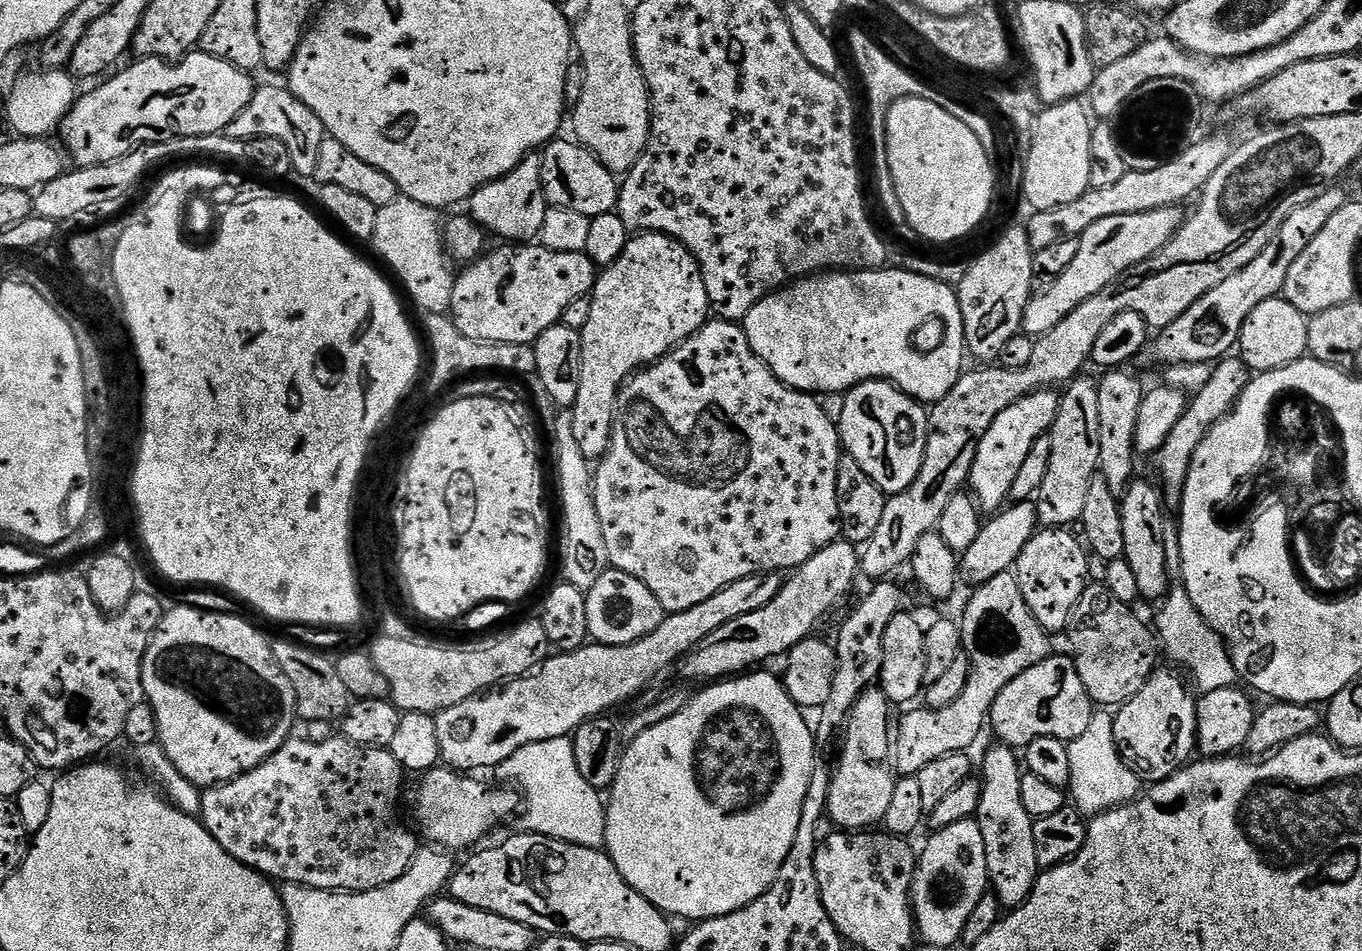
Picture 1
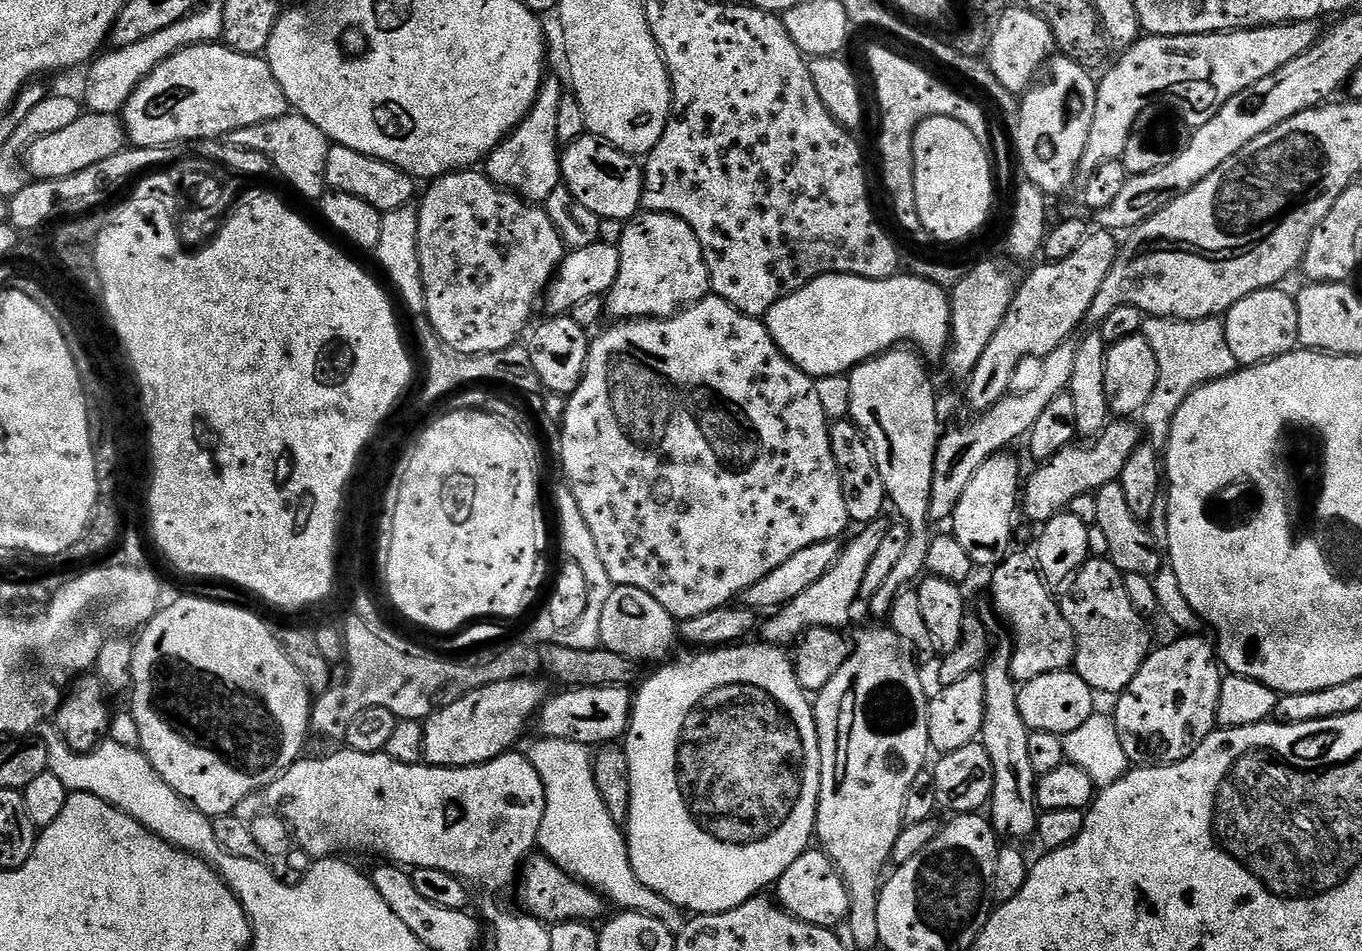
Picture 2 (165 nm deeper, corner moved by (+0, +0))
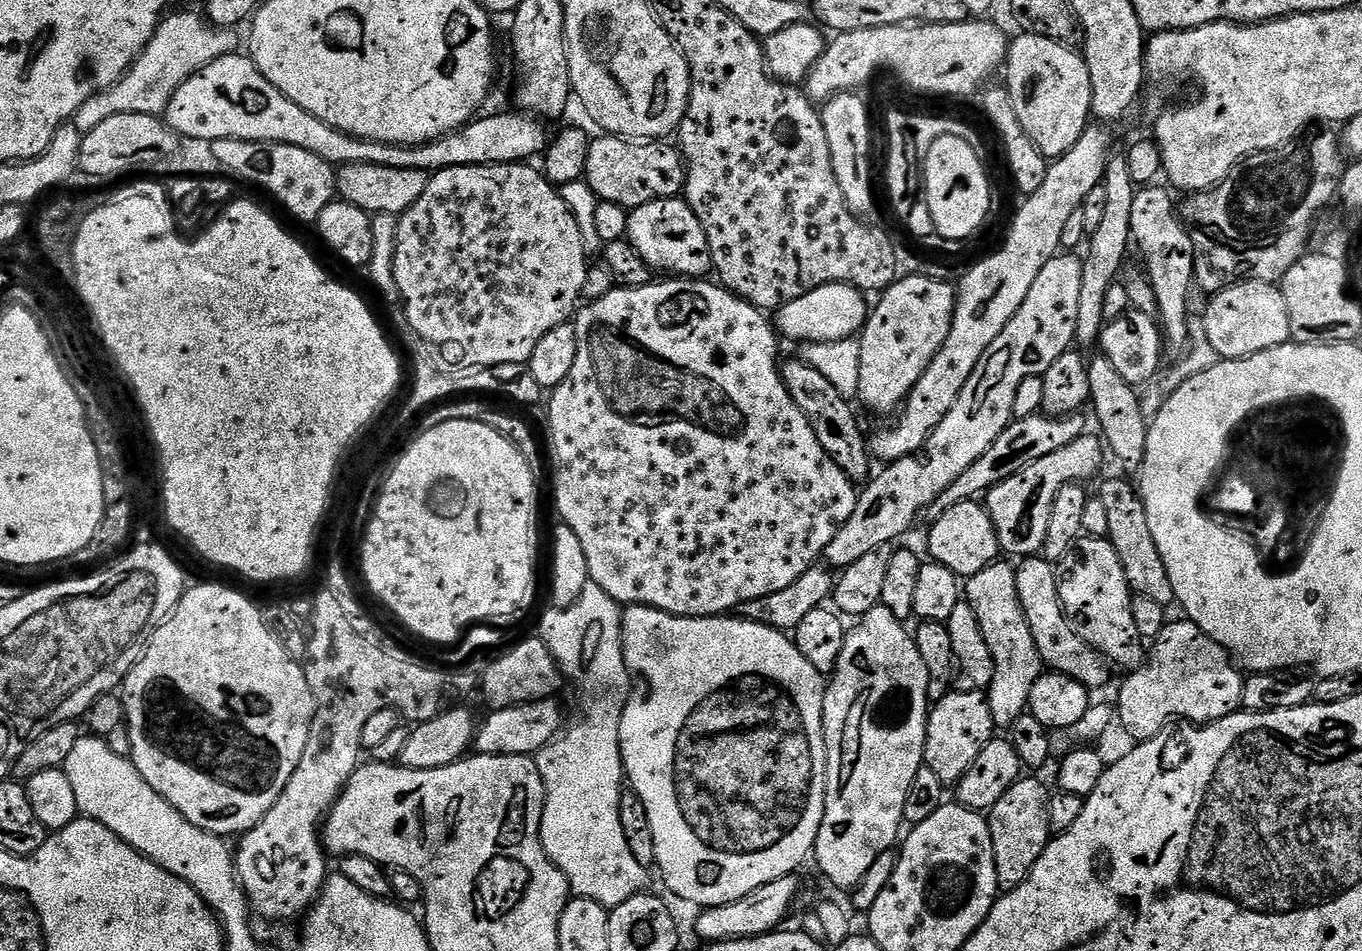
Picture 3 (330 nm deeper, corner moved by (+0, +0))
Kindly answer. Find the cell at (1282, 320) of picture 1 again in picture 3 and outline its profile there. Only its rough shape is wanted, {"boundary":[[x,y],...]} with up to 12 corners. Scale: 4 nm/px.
{"boundary":[[1276,284],[1215,293],[1202,321],[1221,360],[1292,340]]}

